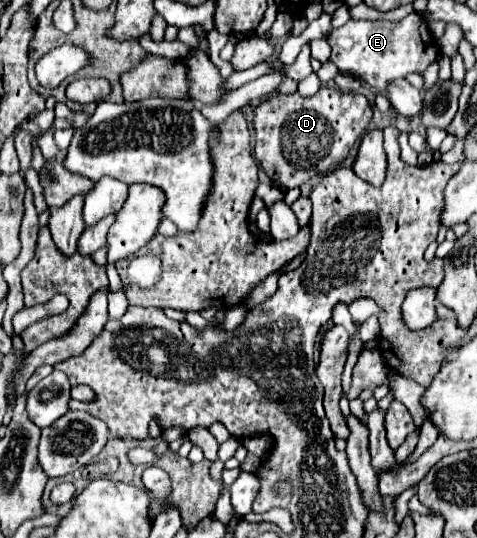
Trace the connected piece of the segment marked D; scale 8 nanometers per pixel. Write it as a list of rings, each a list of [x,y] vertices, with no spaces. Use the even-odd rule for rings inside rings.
[[[322,87],[312,97],[272,95],[256,107],[254,155],[266,175],[282,189],[294,189],[312,177],[326,173],[334,163],[342,163],[350,147],[372,121],[372,107],[360,93],[342,93],[340,89]]]

